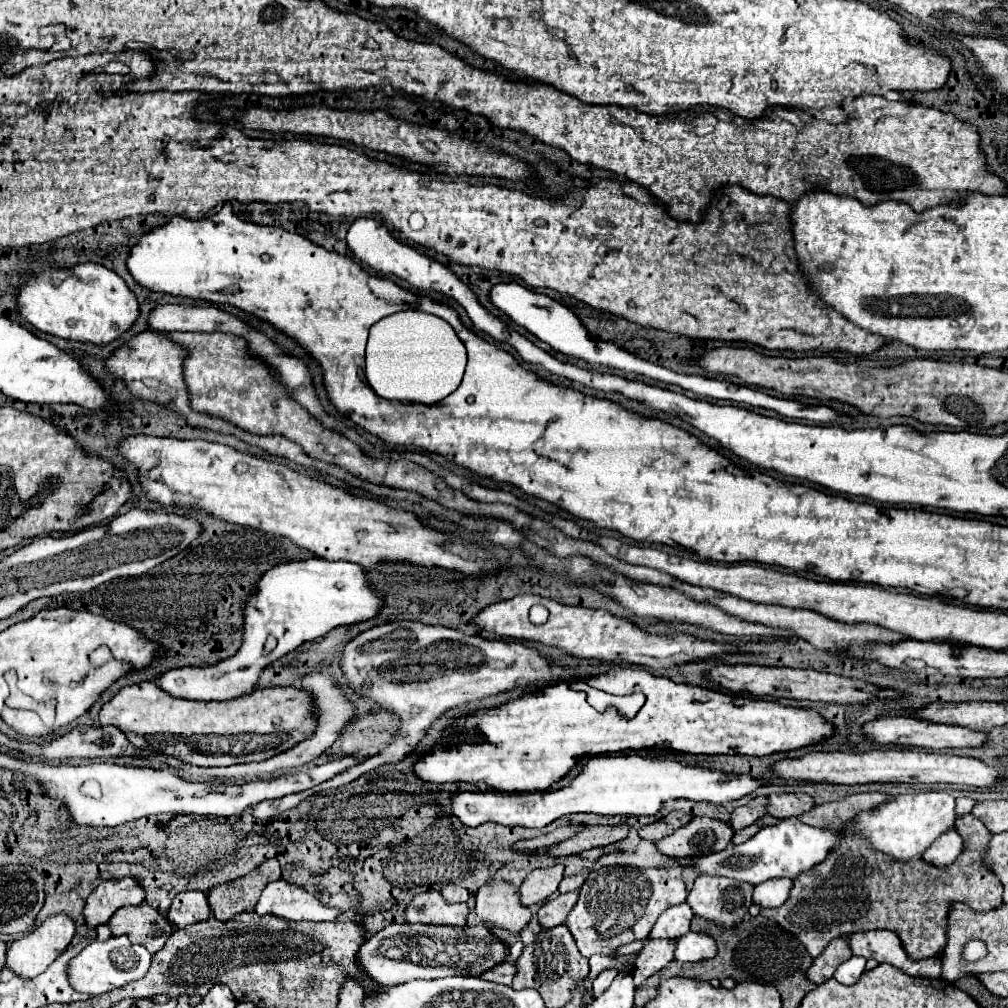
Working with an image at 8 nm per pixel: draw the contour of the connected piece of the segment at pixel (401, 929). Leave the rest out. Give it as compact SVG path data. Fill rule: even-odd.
M391 924L367 938L357 952L357 966L381 986L403 984L409 980L435 980L445 976L479 976L489 966L507 960L509 950L491 936L487 926L425 926Z

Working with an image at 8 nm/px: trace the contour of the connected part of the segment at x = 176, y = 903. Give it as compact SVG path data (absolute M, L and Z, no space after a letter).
M181 892L173 898L169 918L177 928L203 922L211 916L211 906L203 892Z

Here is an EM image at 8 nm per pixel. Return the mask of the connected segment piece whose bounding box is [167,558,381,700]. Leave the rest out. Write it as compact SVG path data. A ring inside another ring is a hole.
M307 558L307 560L291 560L271 566L255 584L255 592L247 596L243 604L243 644L237 650L237 654L219 660L207 668L199 666L185 666L185 668L173 668L167 670L167 694L173 694L173 698L185 698L185 700L231 700L241 694L247 694L255 688L257 678L265 666L281 658L283 654L295 650L303 642L315 640L325 636L329 630L341 626L341 624L357 624L363 620L369 620L377 616L381 610L381 598L371 590L371 586L365 580L363 568L353 562L329 562L321 558Z

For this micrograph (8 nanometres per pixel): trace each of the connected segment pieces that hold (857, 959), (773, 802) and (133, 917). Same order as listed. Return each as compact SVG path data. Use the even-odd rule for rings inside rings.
M851 956L847 962L843 962L837 972L835 972L835 980L839 980L841 984L855 984L859 980L859 976L863 974L865 970L865 958L861 956Z
M771 794L767 802L767 812L775 818L801 816L815 806L815 800L809 794Z
M149 904L119 908L111 918L109 928L113 936L127 936L133 944L145 946L151 954L165 946L165 940L173 932L169 922L153 910Z

